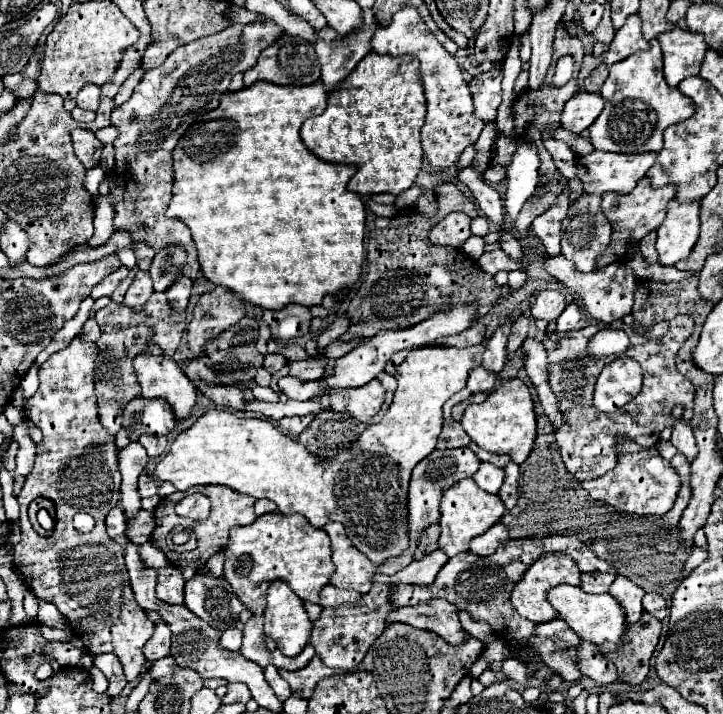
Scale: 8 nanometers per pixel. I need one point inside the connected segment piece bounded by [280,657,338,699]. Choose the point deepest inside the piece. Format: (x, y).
(302, 682)

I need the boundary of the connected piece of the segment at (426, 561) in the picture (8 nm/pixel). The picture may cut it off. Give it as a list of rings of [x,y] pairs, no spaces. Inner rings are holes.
[[[438,549],[420,561],[412,561],[406,569],[396,573],[394,577],[378,575],[376,581],[380,581],[380,583],[396,583],[398,581],[398,583],[412,583],[412,585],[428,585],[434,581],[434,577],[438,575],[438,569],[442,569],[442,565],[446,565],[446,561],[448,561],[448,555],[442,549]]]

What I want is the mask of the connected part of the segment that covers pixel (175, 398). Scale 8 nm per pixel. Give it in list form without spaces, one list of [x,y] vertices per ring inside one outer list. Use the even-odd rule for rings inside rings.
[[[150,347],[146,353],[138,355],[134,359],[134,369],[136,369],[136,375],[138,375],[138,383],[142,387],[142,397],[144,399],[164,399],[164,401],[168,401],[170,407],[174,409],[176,421],[184,421],[184,419],[190,417],[192,407],[196,405],[196,389],[192,385],[192,381],[182,373],[178,363],[174,363],[170,357],[166,357],[162,349]]]

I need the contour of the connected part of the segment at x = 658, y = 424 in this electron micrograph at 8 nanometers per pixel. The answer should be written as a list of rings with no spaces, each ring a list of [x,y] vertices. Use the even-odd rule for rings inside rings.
[[[678,315],[670,321],[670,329],[662,337],[640,337],[632,327],[624,325],[622,321],[614,321],[614,329],[626,331],[630,337],[630,345],[626,349],[626,357],[632,357],[640,363],[644,371],[644,385],[638,397],[624,407],[620,407],[614,413],[598,413],[592,403],[594,395],[594,381],[598,379],[598,373],[608,363],[606,359],[588,359],[588,341],[592,335],[596,335],[602,327],[602,323],[586,325],[584,329],[576,329],[570,333],[552,333],[544,337],[544,347],[548,351],[548,381],[554,389],[554,395],[558,397],[562,413],[566,413],[566,425],[560,425],[554,429],[556,445],[560,447],[562,461],[566,469],[578,479],[588,481],[602,477],[604,473],[612,471],[616,465],[616,439],[618,437],[630,437],[636,443],[642,443],[642,447],[652,447],[660,441],[660,431],[664,427],[674,425],[672,407],[684,405],[686,413],[682,417],[684,423],[690,423],[694,415],[694,383],[684,377],[676,369],[676,353],[682,347],[682,343],[692,335],[694,321],[686,315]]]

